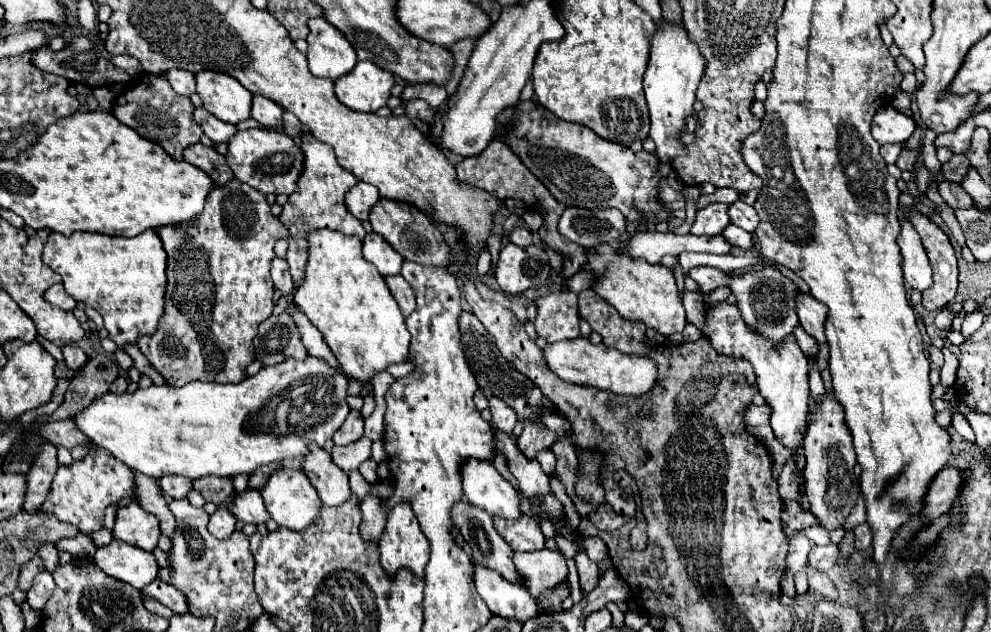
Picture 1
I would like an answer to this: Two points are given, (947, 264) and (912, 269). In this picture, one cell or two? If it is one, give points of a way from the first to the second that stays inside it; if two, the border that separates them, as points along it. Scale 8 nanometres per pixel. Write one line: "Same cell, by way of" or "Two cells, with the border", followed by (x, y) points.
Two cells, with the border (905, 210), (915, 231), (920, 235), (932, 269), (933, 282), (931, 288), (921, 292)

